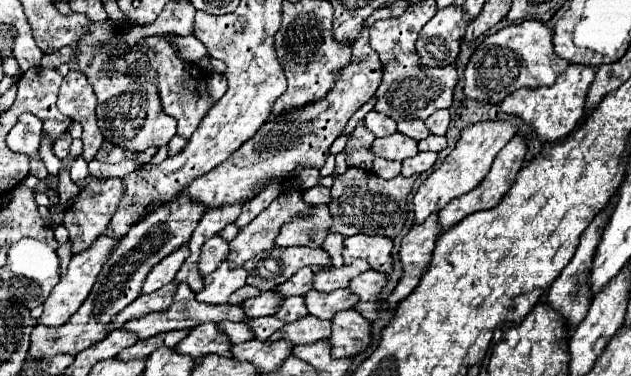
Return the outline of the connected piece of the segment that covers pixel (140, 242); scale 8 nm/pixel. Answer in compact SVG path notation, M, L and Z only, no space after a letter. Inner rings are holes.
M176 198L174 206L158 206L152 214L148 214L144 220L136 222L128 234L118 242L118 246L110 252L110 258L106 260L102 272L96 278L96 284L84 304L78 308L78 312L60 328L48 328L38 324L32 330L32 344L28 350L28 356L34 360L42 360L46 356L54 356L60 352L78 354L96 342L104 340L110 332L112 318L122 312L134 298L140 296L142 282L146 274L152 270L154 264L158 264L162 258L178 250L180 246L188 244L198 220L202 218L204 210L202 206L194 206L194 202L186 202L186 198Z

